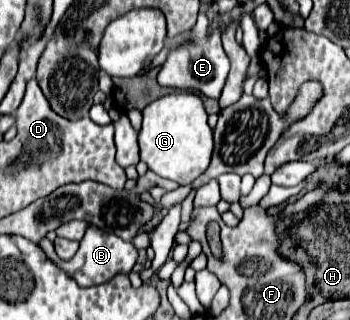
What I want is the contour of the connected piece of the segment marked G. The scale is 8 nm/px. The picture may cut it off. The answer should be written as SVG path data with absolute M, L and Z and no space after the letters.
M171 93L155 99L143 111L139 129L139 155L151 171L157 175L177 181L179 185L191 185L211 161L213 153L213 131L207 125L207 113L201 99L191 93Z

